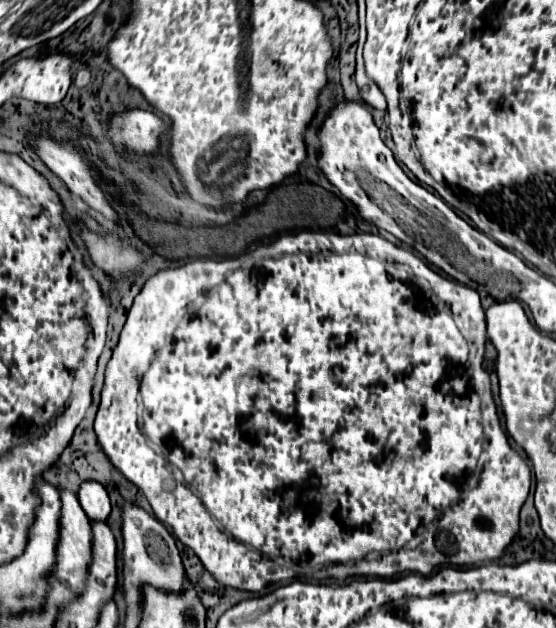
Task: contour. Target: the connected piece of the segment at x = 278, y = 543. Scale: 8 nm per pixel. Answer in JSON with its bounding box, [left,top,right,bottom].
[94,230,530,592]

